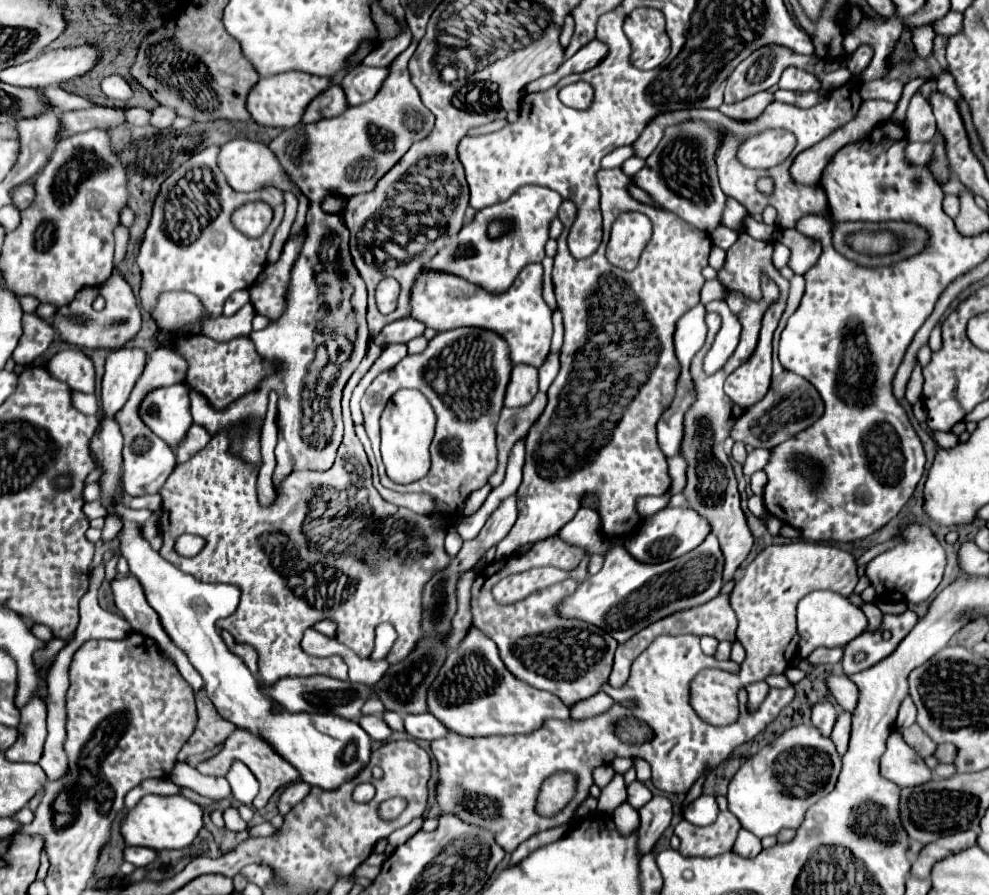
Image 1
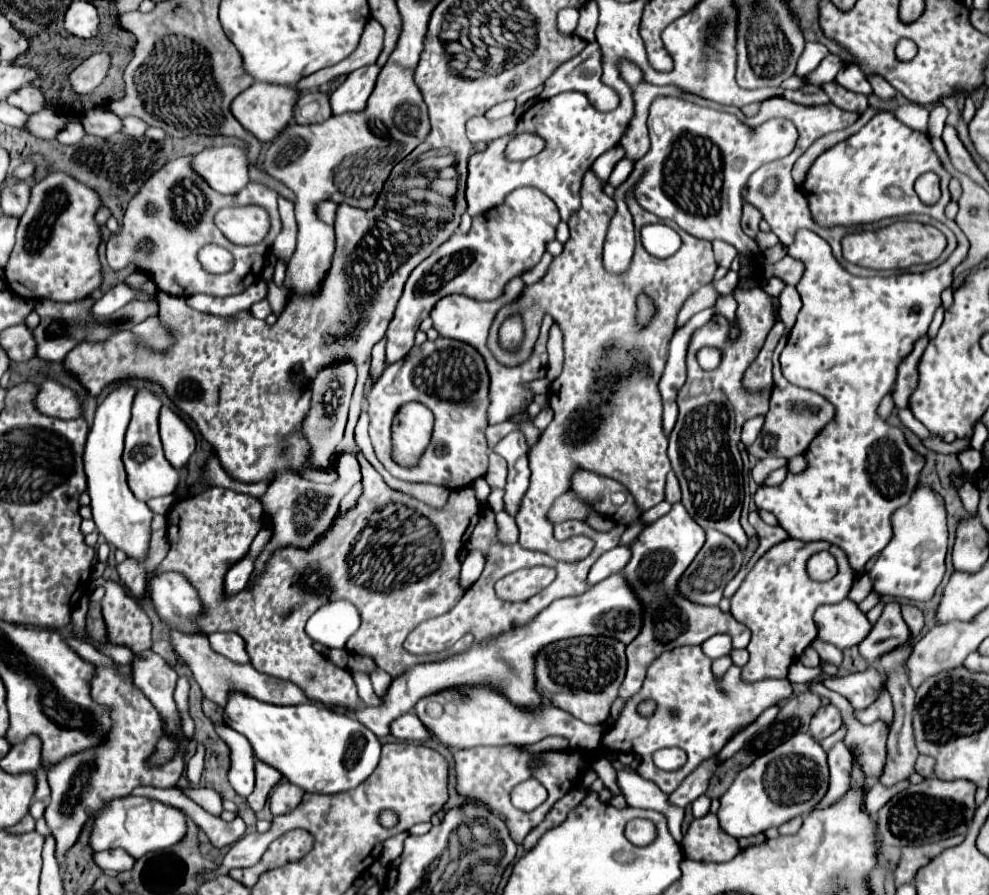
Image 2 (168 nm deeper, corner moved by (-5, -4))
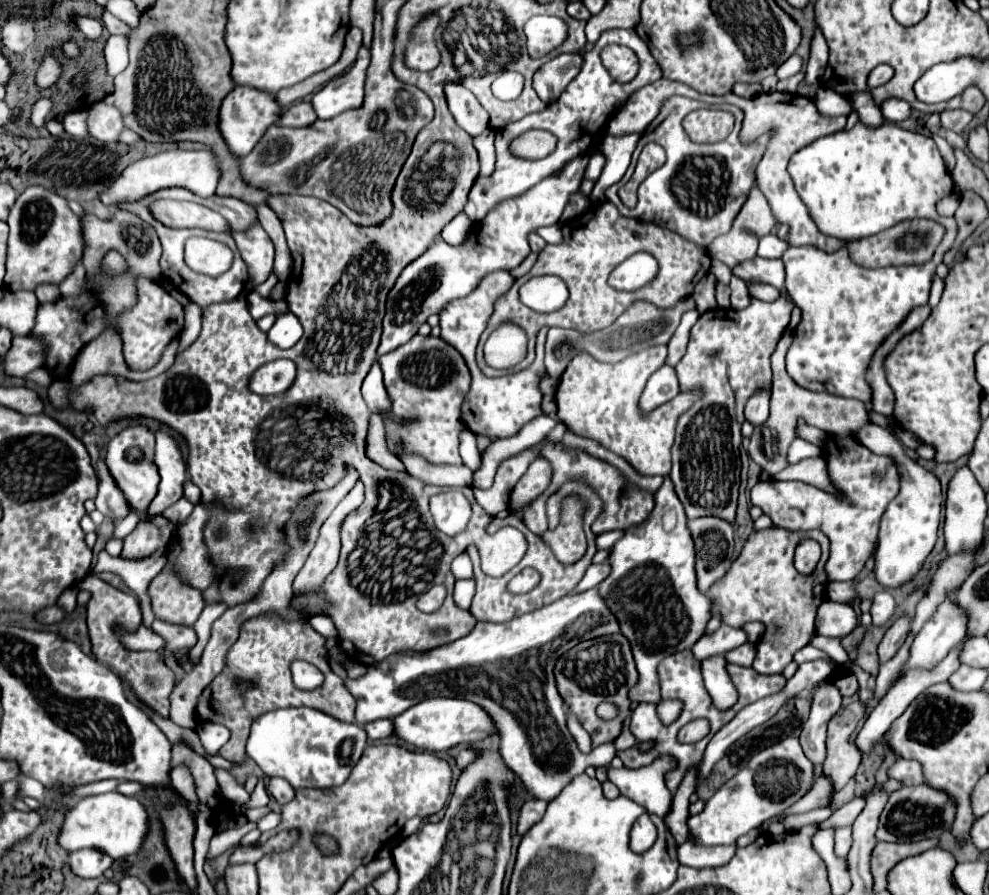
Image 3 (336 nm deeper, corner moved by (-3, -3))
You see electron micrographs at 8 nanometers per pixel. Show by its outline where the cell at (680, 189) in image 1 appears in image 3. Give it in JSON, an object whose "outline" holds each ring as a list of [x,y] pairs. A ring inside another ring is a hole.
{"outline":[[[672,97],[664,103],[656,119],[648,125],[648,129],[642,133],[638,141],[638,149],[632,155],[632,163],[618,185],[610,185],[606,189],[606,199],[618,207],[618,211],[624,217],[640,219],[646,223],[656,223],[664,229],[670,229],[678,233],[680,237],[694,241],[700,247],[708,247],[710,241],[720,237],[722,233],[730,231],[730,225],[734,223],[736,213],[742,209],[744,201],[748,199],[748,193],[756,181],[756,165],[762,159],[766,151],[768,137],[758,137],[754,143],[742,143],[740,141],[740,127],[742,127],[742,111],[734,105],[722,105],[720,109],[730,111],[736,117],[734,131],[728,135],[728,139],[714,143],[714,145],[694,145],[682,129],[682,119],[686,113],[706,107],[700,101],[692,101],[686,97]],[[646,143],[658,143],[666,149],[668,161],[650,173],[638,187],[638,203],[634,209],[626,209],[622,201],[618,199],[618,189],[630,179],[638,153]]]}

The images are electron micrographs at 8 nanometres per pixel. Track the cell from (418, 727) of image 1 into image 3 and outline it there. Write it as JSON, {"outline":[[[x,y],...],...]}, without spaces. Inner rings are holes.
{"outline":[[[372,721],[364,725],[364,731],[370,741],[378,741],[384,737],[390,737],[390,721]]]}

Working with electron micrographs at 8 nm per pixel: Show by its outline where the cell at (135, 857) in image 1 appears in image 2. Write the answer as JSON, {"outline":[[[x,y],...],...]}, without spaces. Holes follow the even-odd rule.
{"outline":[[[104,850],[104,852],[96,852],[94,854],[96,864],[102,870],[116,870],[116,872],[124,872],[124,870],[132,870],[136,864],[136,858],[130,856],[124,850]]]}

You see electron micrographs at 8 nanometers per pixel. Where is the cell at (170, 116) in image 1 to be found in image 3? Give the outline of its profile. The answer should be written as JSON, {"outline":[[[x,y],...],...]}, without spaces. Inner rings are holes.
{"outline":[[[98,101],[88,109],[88,133],[102,143],[114,143],[124,129],[122,115],[114,105]]]}

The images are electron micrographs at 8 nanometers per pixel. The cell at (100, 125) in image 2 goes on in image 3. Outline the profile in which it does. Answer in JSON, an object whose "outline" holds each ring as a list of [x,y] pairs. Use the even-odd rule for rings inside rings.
{"outline":[[[72,111],[72,113],[68,113],[68,115],[64,117],[62,127],[64,127],[66,133],[72,135],[72,137],[86,137],[86,135],[88,135],[88,133],[86,133],[86,117],[88,117],[86,111]]]}

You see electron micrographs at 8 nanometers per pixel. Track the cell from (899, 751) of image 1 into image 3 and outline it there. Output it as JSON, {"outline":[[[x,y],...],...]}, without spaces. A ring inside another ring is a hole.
{"outline":[[[954,647],[950,653],[948,653],[948,657],[942,661],[942,665],[938,665],[938,669],[932,669],[930,673],[918,673],[918,669],[914,669],[914,673],[906,673],[906,677],[902,677],[902,681],[898,681],[898,685],[894,685],[886,695],[884,695],[884,699],[878,703],[878,707],[872,711],[872,715],[868,717],[868,721],[866,721],[866,725],[864,725],[864,729],[862,729],[862,733],[858,735],[858,747],[860,747],[860,751],[862,753],[866,753],[866,751],[870,751],[872,749],[872,745],[874,745],[874,741],[878,741],[878,737],[882,737],[888,729],[890,729],[890,725],[892,725],[892,721],[896,721],[896,717],[900,717],[904,711],[906,711],[906,707],[910,705],[910,701],[914,701],[922,691],[926,691],[930,685],[934,685],[934,683],[942,683],[942,681],[948,681],[948,677],[954,673],[954,669],[958,669],[960,665],[958,665],[958,647]]]}

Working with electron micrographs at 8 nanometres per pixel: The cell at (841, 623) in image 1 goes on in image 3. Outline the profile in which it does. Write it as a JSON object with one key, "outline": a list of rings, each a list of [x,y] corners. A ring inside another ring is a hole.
{"outline":[[[822,601],[816,613],[816,633],[824,637],[846,637],[856,627],[856,613],[848,603]]]}

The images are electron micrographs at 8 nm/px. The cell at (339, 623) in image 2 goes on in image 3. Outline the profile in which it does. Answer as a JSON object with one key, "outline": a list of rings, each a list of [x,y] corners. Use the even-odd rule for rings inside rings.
{"outline":[[[316,615],[316,617],[310,617],[308,619],[310,627],[314,631],[318,631],[322,637],[338,637],[338,631],[336,631],[336,625],[332,619],[324,617],[324,615]]]}

